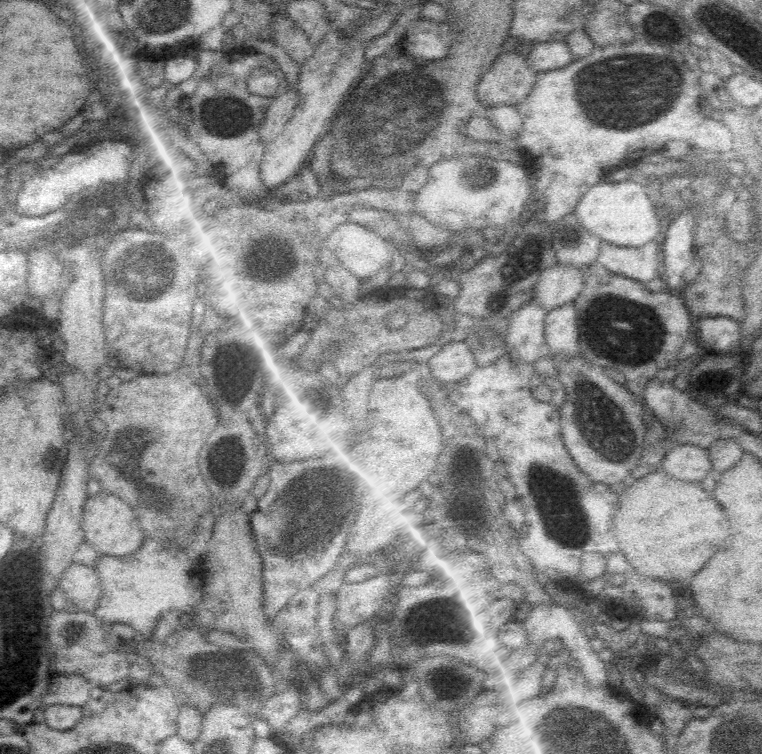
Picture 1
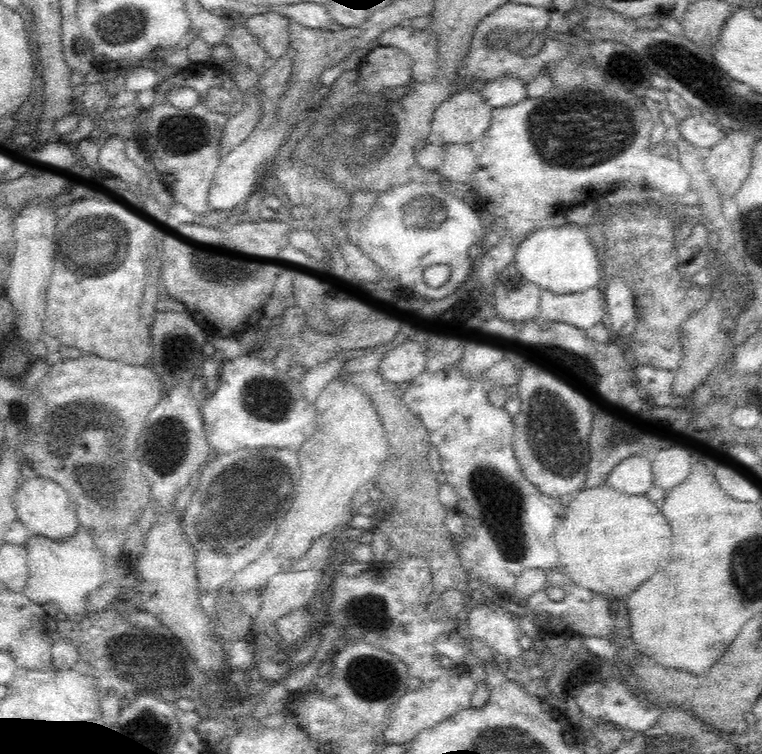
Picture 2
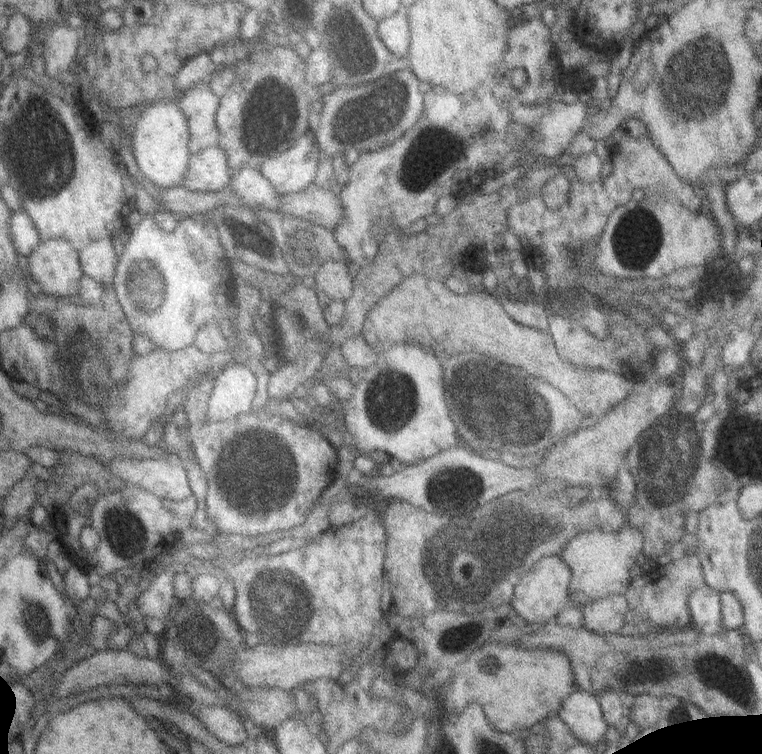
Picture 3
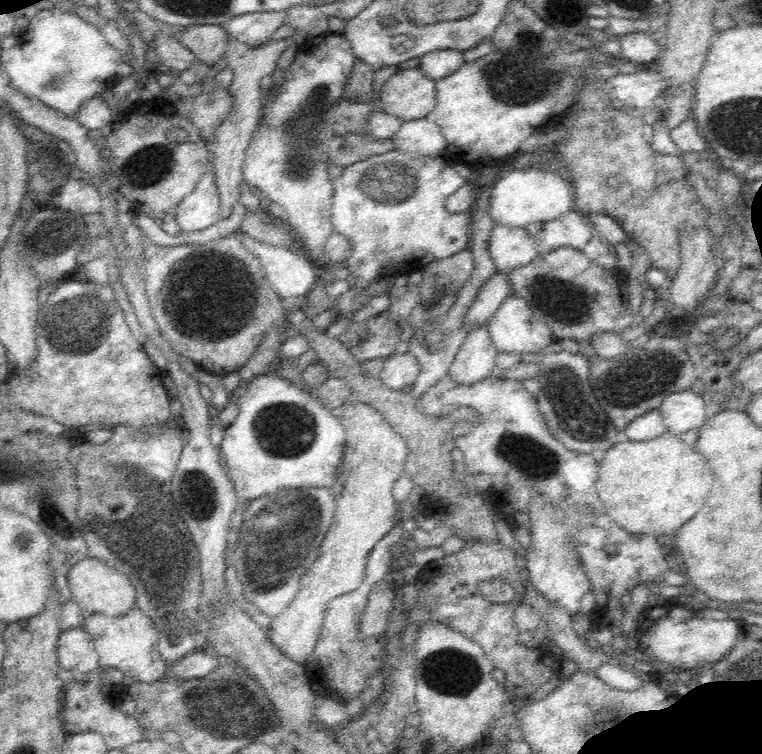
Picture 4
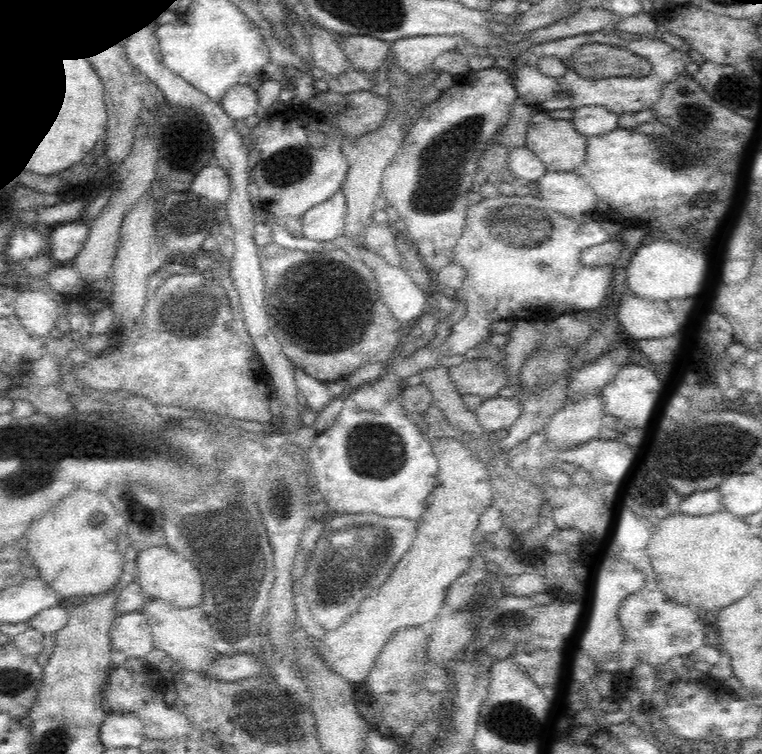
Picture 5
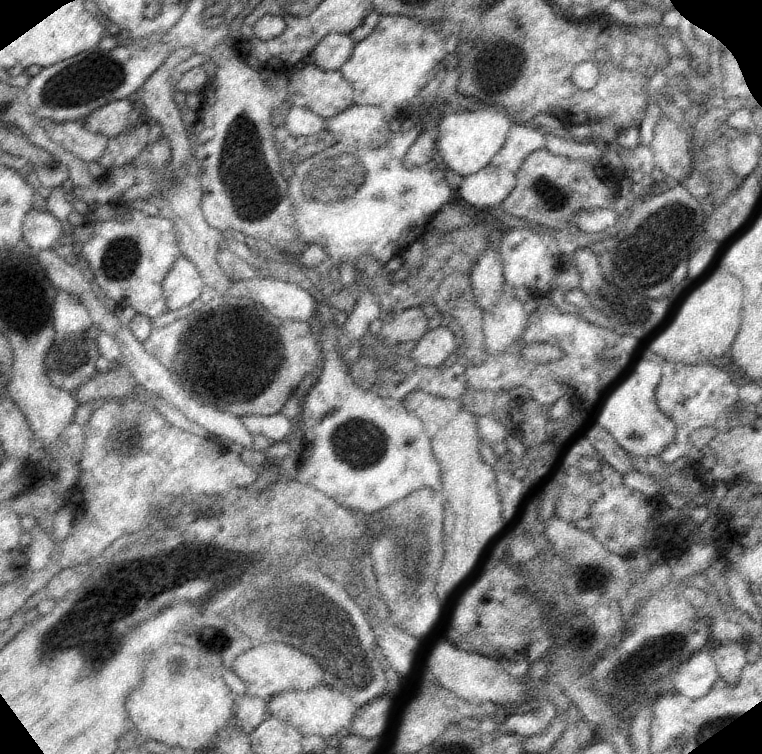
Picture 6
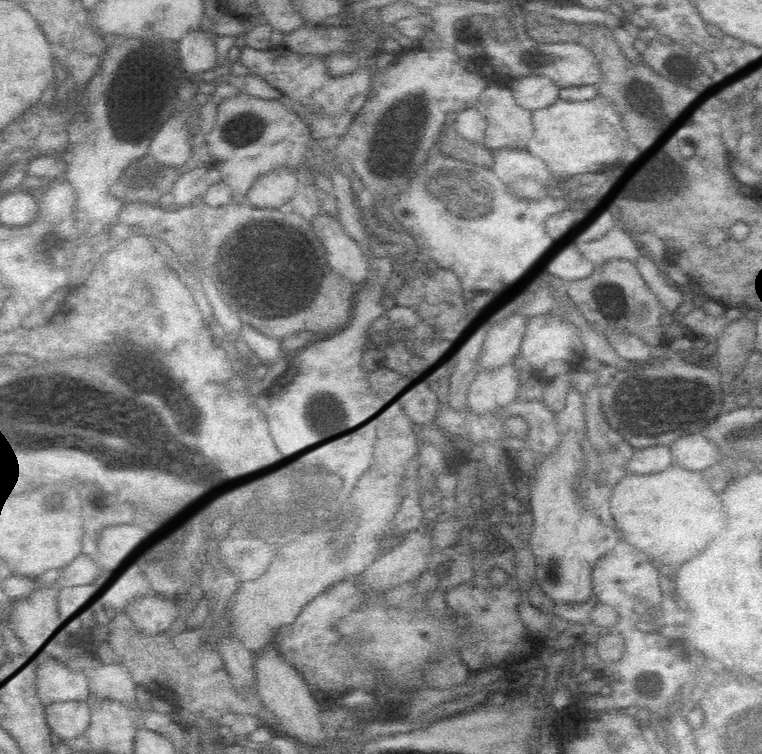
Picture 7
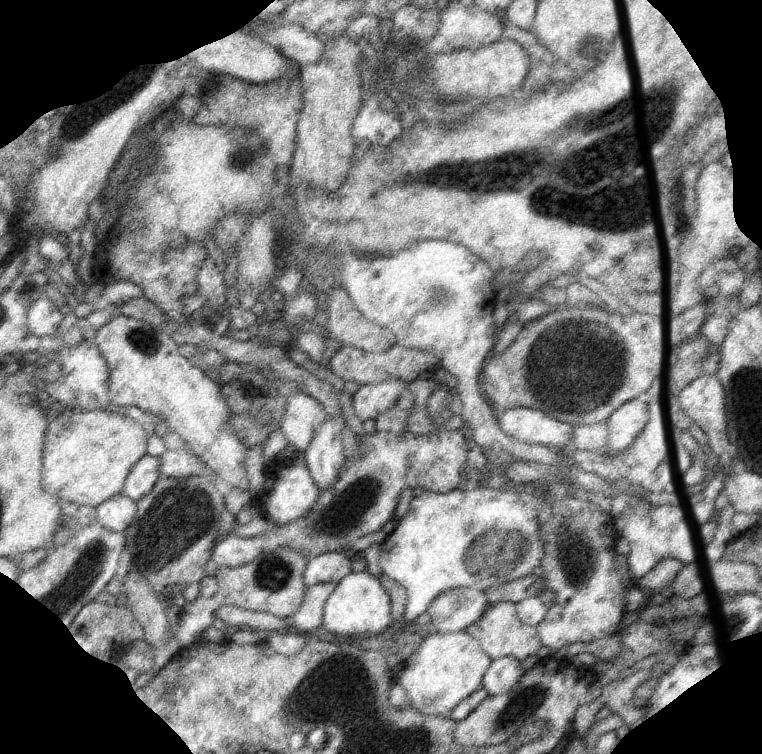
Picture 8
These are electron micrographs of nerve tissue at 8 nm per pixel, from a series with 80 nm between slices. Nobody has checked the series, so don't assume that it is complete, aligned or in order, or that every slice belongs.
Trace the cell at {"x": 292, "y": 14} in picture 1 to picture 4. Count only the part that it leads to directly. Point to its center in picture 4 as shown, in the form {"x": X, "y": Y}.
{"x": 208, "y": 42}

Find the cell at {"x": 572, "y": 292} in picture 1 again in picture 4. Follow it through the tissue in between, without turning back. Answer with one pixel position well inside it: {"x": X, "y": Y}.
{"x": 495, "y": 291}

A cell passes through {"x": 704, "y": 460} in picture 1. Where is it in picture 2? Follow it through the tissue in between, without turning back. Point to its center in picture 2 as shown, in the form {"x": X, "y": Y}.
{"x": 635, "y": 475}

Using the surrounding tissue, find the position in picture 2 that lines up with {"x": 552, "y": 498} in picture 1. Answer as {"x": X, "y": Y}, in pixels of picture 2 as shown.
{"x": 495, "y": 510}

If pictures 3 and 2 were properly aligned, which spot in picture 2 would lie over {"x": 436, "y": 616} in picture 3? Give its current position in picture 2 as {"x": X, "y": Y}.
{"x": 45, "y": 403}

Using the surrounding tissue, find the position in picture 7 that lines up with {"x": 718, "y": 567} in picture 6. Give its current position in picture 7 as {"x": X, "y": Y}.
{"x": 542, "y": 731}

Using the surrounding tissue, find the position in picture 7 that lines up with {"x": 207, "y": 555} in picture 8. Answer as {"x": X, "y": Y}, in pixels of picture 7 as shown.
{"x": 649, "y": 359}

